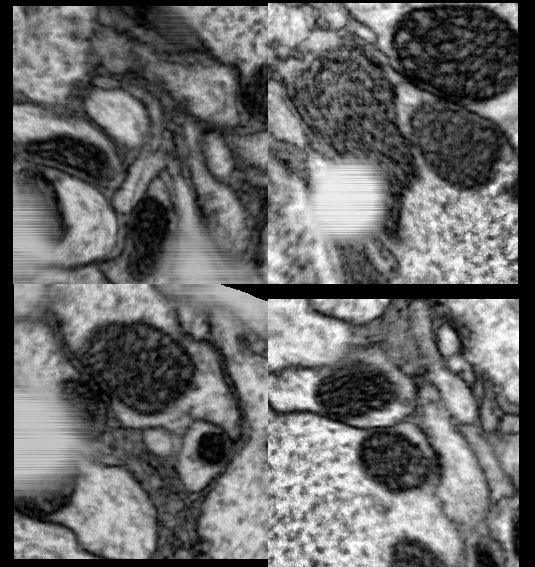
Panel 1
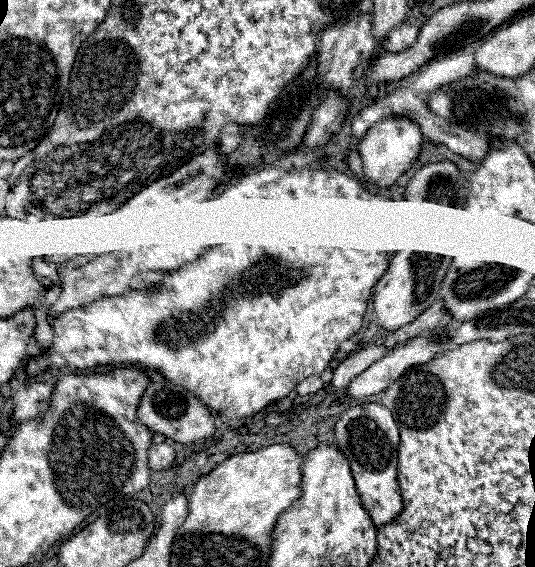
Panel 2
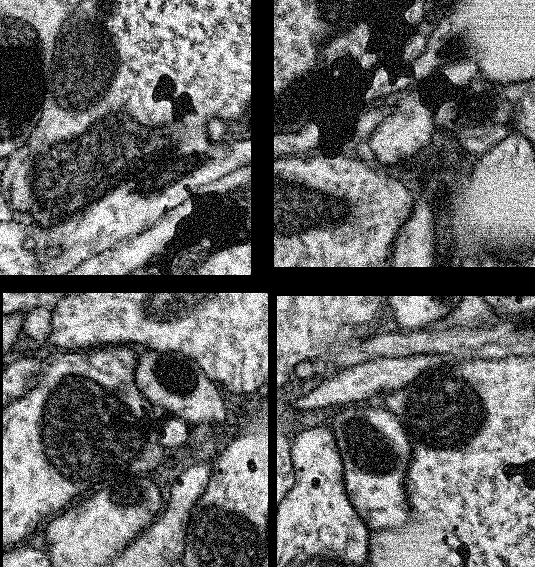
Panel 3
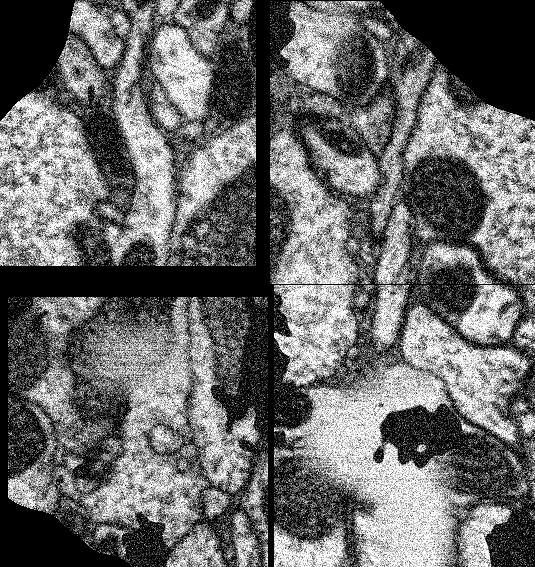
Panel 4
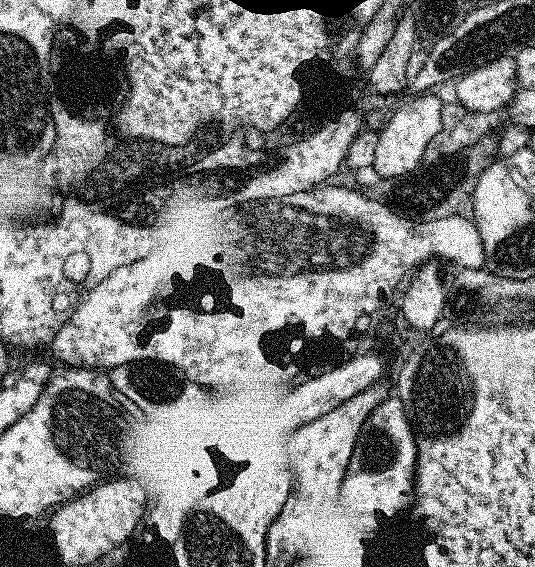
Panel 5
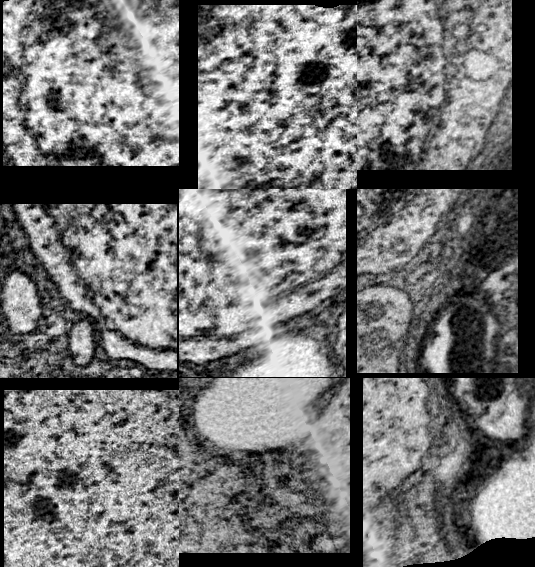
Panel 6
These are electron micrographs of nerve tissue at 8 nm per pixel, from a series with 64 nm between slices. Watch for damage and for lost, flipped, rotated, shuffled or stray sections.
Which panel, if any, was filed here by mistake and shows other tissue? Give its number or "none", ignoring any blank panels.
6

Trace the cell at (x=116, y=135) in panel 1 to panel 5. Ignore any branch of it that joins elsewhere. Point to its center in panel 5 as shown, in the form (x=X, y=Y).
(x=403, y=142)

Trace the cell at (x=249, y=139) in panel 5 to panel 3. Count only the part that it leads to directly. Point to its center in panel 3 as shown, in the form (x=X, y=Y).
(x=216, y=129)

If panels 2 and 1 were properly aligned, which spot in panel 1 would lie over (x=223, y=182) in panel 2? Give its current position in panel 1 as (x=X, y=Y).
(x=349, y=249)

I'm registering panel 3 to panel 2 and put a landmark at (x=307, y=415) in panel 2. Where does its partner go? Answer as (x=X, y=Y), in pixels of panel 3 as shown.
(x=298, y=402)

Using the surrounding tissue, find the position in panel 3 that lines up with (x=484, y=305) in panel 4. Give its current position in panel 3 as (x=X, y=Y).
(x=385, y=487)

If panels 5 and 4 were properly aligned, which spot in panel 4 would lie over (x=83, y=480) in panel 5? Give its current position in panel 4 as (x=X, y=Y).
(x=338, y=533)

